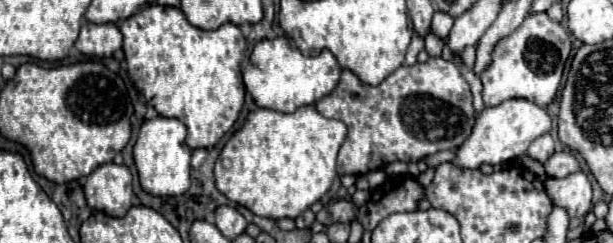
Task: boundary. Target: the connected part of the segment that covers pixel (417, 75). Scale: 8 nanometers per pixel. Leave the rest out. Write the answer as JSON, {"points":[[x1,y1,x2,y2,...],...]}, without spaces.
{"points":[[442,56,428,58,424,64,416,62,414,66,400,66,378,86,368,86,360,82,360,78,350,70,342,70,338,86,330,94,326,94,320,102,316,102,316,110,322,116,336,118,348,126,348,136,338,154,340,176,342,174,358,176,372,170,380,170,382,166,394,160,418,162,440,150,456,150,472,134,472,126,476,120,468,82,462,82,460,72,450,72,450,60,444,60]]}

